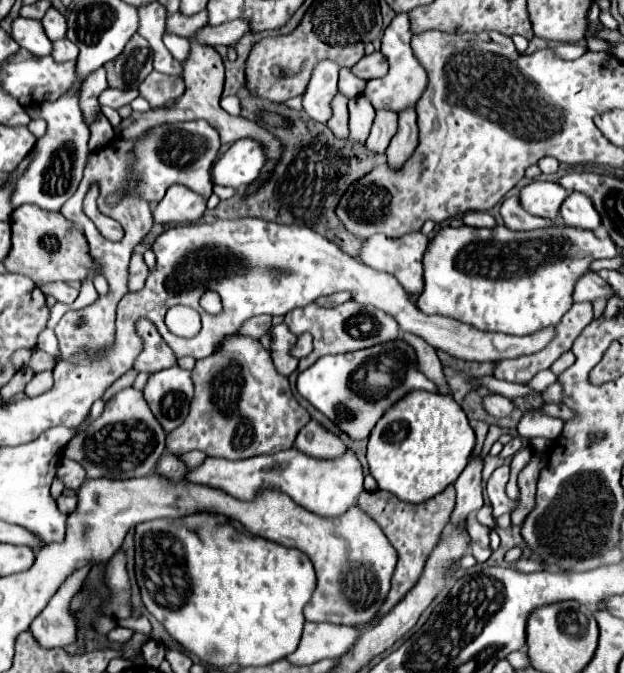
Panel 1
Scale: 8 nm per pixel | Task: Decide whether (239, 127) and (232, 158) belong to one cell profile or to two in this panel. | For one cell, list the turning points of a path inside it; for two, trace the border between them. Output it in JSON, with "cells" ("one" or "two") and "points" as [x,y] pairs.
{"cells":"two","points":[[229,146],[246,138],[254,139],[262,144],[264,152],[266,152],[266,163],[260,172],[260,178]]}

